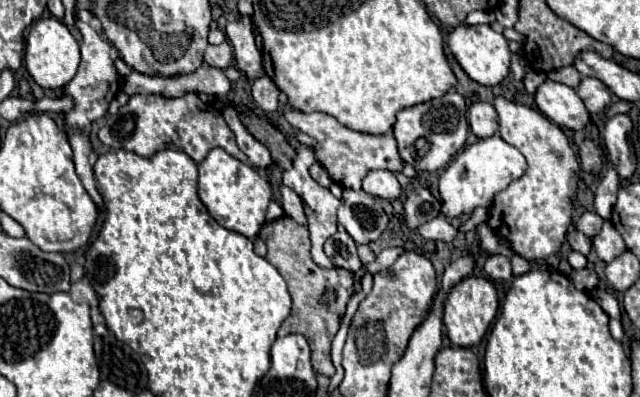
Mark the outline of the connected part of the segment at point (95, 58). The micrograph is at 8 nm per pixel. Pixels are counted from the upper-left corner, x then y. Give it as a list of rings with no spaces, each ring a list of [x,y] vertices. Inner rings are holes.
[[[75,16],[75,26],[79,28],[83,40],[81,40],[81,64],[79,64],[79,72],[75,74],[75,78],[65,86],[65,94],[73,98],[73,108],[71,112],[63,114],[63,122],[65,122],[65,134],[67,134],[67,140],[71,144],[71,150],[73,150],[73,162],[75,162],[75,170],[77,170],[77,176],[81,178],[85,190],[89,192],[89,196],[93,198],[93,202],[97,204],[97,208],[103,206],[103,196],[97,192],[95,188],[95,176],[93,176],[93,168],[89,164],[89,154],[93,152],[93,146],[91,146],[91,140],[89,140],[89,134],[91,134],[91,124],[93,120],[99,120],[107,114],[107,108],[109,108],[109,102],[117,96],[117,92],[121,90],[121,84],[123,84],[123,78],[119,76],[119,72],[115,70],[115,64],[109,56],[111,52],[111,42],[101,38],[101,32],[97,32],[95,28],[91,28],[89,24],[81,22],[77,16]]]

